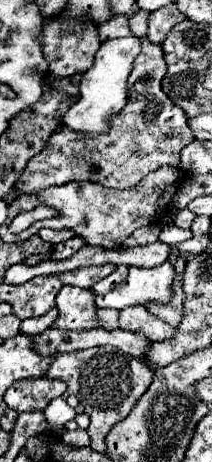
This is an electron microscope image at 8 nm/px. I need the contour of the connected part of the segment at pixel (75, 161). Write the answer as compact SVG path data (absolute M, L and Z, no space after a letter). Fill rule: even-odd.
M143 37L141 47L127 79L127 103L123 111L111 119L111 131L103 135L79 135L67 129L67 125L61 125L49 137L43 151L27 163L17 183L19 193L39 193L49 185L63 185L69 181L93 181L103 187L120 183L116 189L123 190L130 188L130 184L138 184L159 167L167 165L179 169L179 151L195 137L183 109L175 107L161 89L161 79L167 69L161 45L153 45Z

